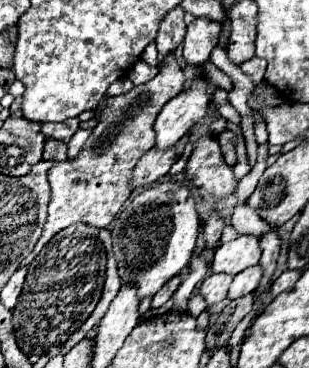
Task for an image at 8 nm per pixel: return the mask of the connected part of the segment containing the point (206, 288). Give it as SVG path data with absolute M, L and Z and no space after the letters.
M211 274L205 278L205 282L201 282L201 294L205 296L205 302L211 306L211 304L217 304L221 300L227 298L227 290L231 286L231 280L233 276L231 274Z

